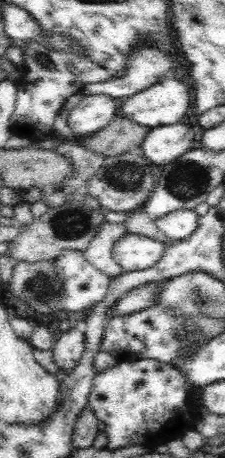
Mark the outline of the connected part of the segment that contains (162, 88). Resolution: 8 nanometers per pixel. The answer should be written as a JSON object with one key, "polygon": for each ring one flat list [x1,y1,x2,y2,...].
{"polygon":[[172,75,118,102,117,114,140,126,153,128,186,121,190,91]]}

